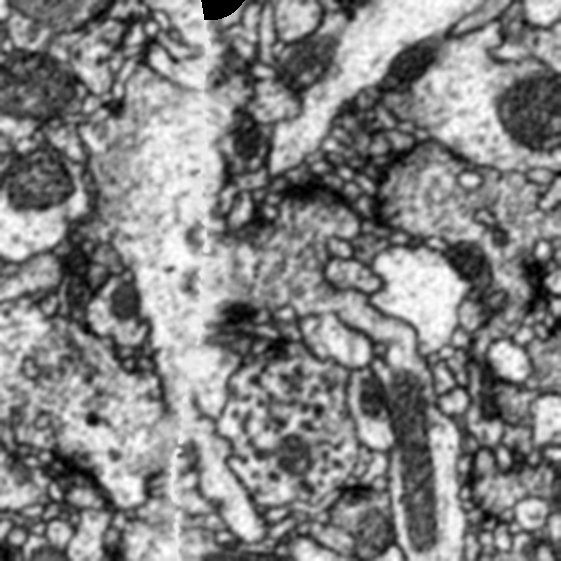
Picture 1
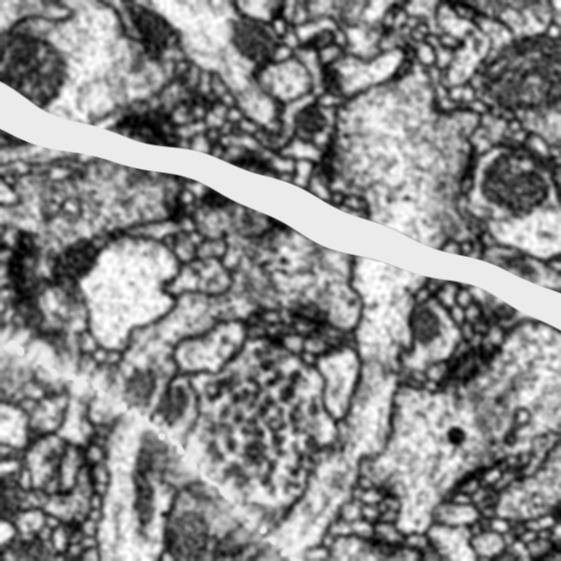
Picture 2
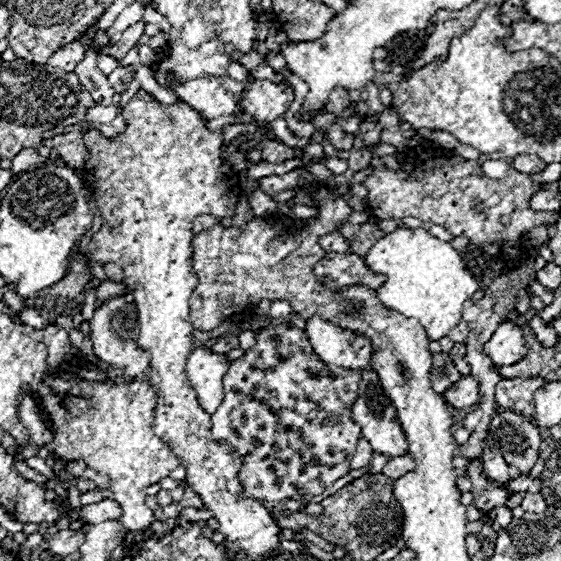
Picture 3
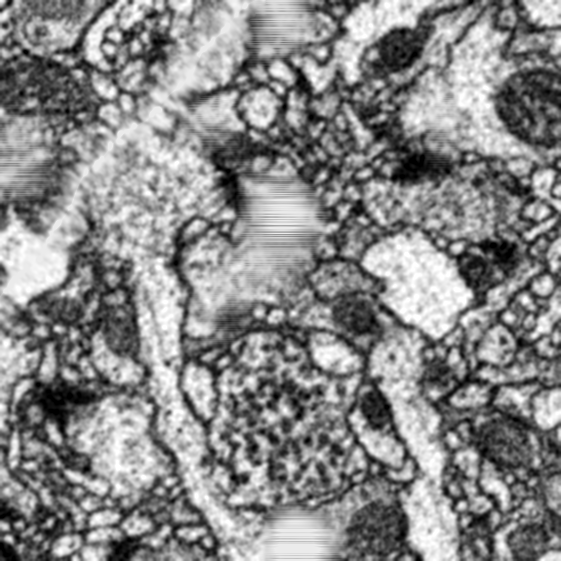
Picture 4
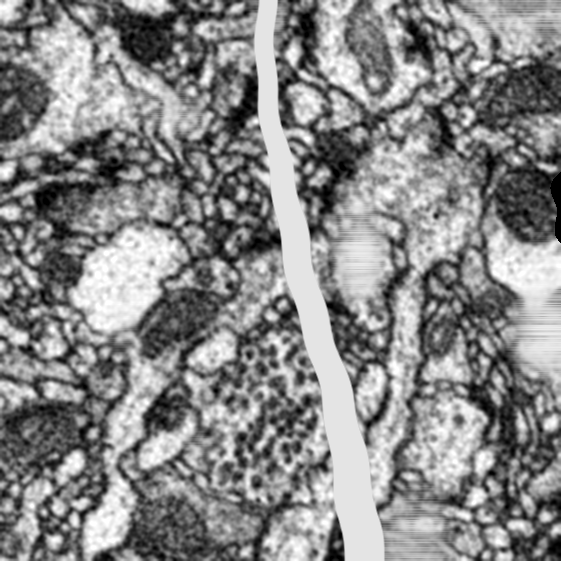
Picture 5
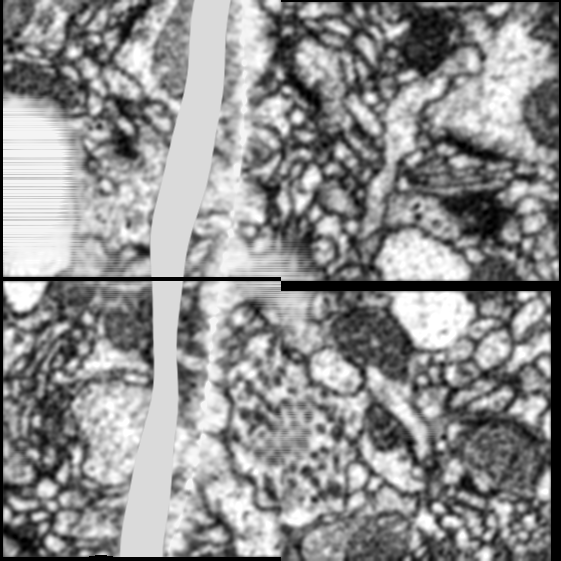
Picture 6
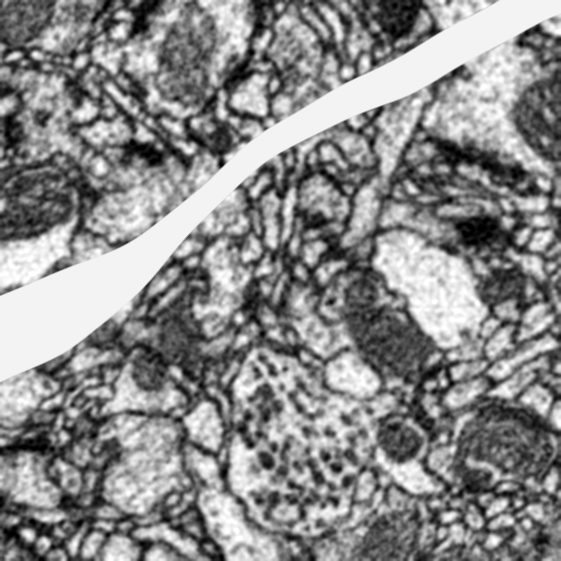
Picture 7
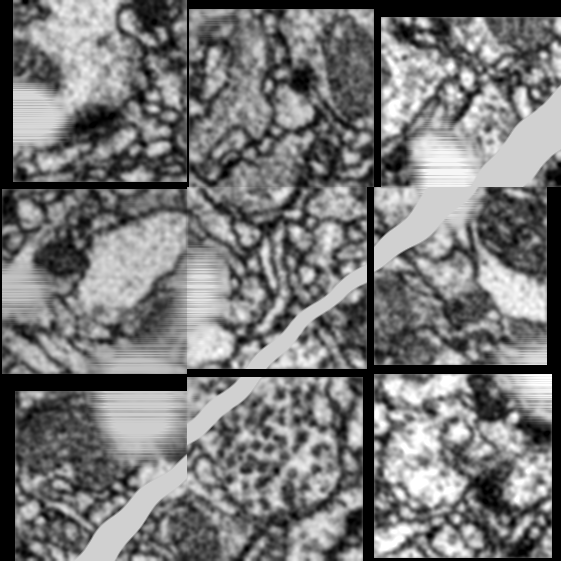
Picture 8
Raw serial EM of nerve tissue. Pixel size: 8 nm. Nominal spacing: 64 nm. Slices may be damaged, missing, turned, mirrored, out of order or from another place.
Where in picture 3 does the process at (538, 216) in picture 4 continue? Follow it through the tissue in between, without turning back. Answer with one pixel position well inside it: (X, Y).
(548, 200)

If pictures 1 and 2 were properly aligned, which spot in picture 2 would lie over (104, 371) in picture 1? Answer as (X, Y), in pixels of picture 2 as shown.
(443, 389)

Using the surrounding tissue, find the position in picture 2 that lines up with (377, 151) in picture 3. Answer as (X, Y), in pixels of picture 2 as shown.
(181, 133)

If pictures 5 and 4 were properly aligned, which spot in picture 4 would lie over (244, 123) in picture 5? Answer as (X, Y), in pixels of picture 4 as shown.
(302, 127)

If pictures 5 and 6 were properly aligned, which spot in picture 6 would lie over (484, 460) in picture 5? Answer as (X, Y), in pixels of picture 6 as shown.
(73, 448)

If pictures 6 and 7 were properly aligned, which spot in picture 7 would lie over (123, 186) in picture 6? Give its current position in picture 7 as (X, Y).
(132, 186)

